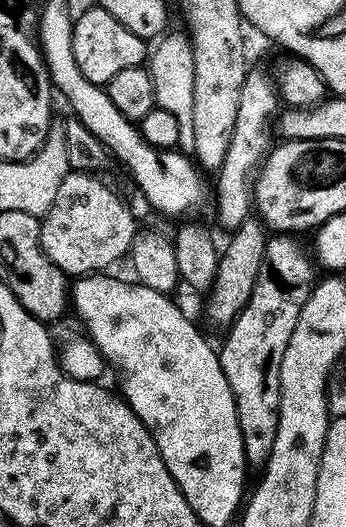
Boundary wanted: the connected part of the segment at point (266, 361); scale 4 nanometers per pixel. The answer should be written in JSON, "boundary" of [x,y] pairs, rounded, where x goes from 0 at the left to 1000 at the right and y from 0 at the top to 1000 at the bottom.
{"boundary":[[[798,442],[772,452],[725,564],[662,619],[656,626],[662,632],[630,666],[636,694],[679,757],[705,865],[720,884],[734,890],[754,888],[775,877],[777,860],[789,852],[792,831],[801,825],[801,799],[809,793],[815,676],[824,672],[838,638],[847,636],[850,620],[858,619],[861,598],[870,596],[873,583],[884,579],[884,569],[902,558],[913,526],[902,507],[905,497],[896,491],[896,497],[890,495],[855,454],[847,444],[824,442]]]}

